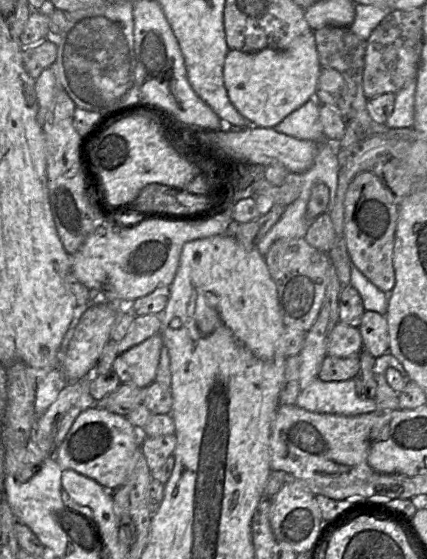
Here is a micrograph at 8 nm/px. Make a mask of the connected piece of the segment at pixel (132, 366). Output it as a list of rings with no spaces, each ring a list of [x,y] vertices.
[[[155,334],[117,356],[112,371],[117,374],[121,383],[146,388],[155,382],[163,346],[162,335]]]

